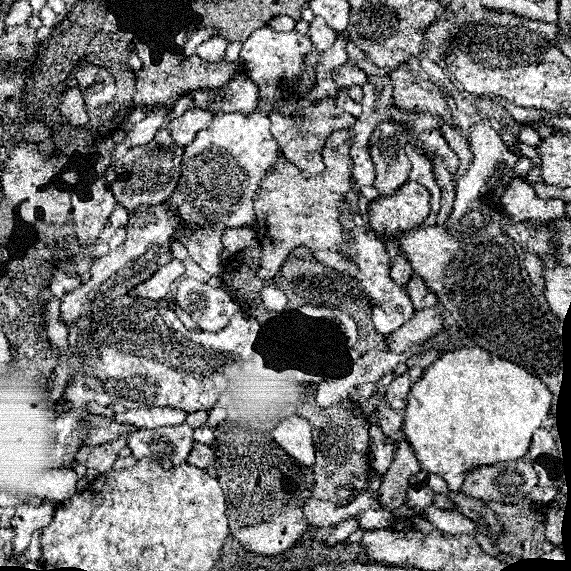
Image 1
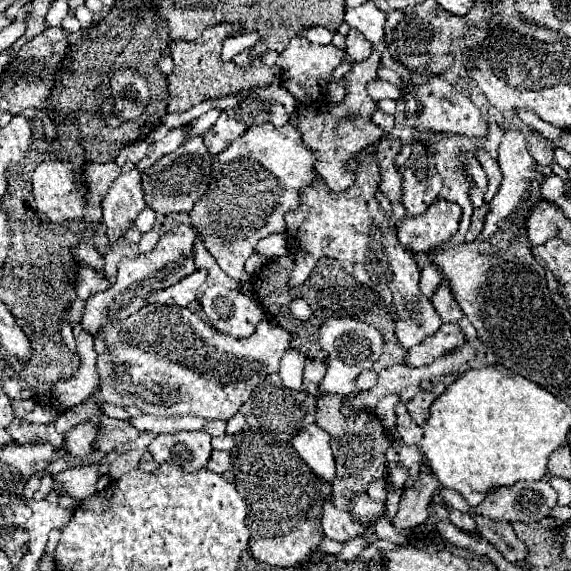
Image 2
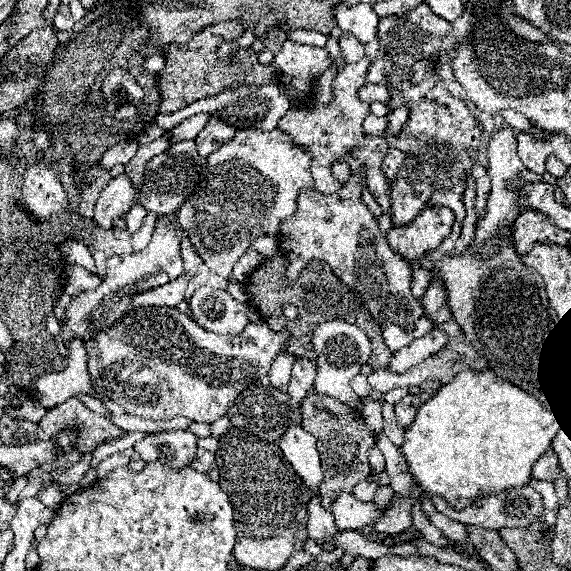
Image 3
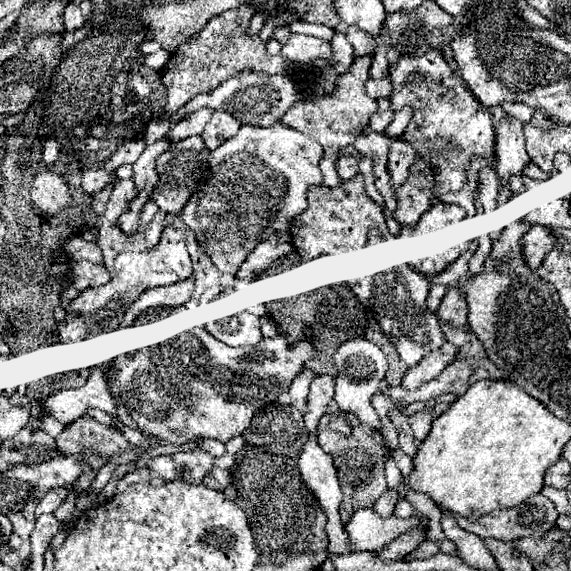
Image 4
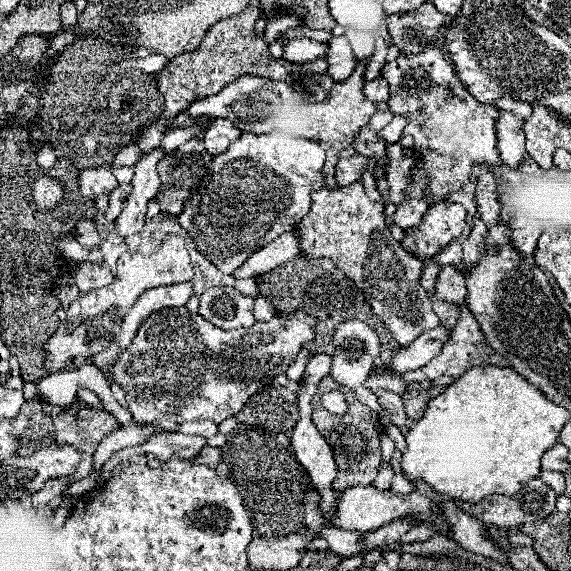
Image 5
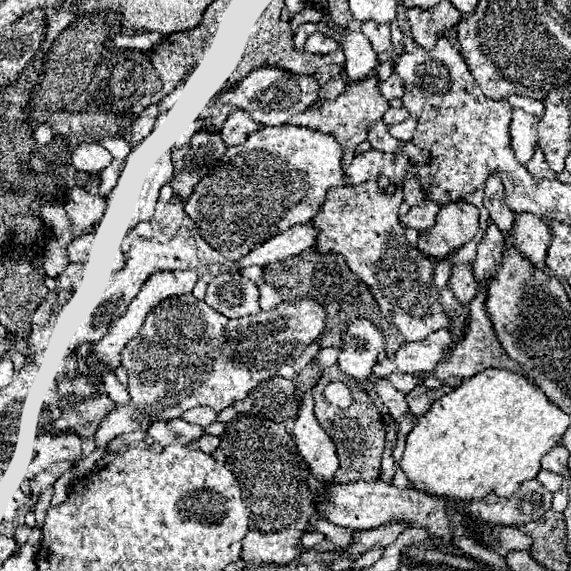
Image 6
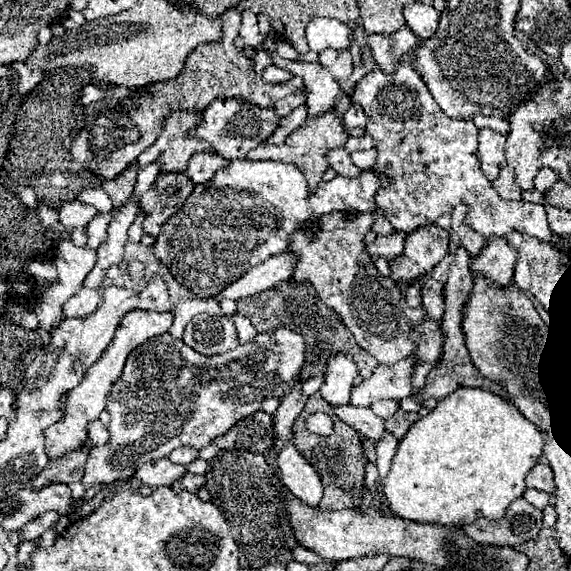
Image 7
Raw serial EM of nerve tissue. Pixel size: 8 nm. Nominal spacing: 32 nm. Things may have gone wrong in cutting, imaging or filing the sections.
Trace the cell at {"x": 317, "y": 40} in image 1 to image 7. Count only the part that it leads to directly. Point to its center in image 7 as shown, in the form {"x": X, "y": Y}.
{"x": 339, "y": 63}

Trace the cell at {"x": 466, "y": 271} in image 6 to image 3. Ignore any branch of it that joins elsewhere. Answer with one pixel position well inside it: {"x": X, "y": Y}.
{"x": 434, "y": 302}

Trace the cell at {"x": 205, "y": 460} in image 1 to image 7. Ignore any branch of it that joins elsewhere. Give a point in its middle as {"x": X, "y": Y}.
{"x": 191, "y": 483}

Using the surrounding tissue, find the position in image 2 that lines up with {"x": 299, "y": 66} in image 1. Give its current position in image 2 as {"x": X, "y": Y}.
{"x": 334, "y": 78}

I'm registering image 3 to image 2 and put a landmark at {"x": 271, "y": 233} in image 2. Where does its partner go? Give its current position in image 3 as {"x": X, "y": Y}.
{"x": 261, "y": 235}

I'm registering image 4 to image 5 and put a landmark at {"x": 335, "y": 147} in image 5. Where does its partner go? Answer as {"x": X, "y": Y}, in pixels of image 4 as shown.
{"x": 334, "y": 144}

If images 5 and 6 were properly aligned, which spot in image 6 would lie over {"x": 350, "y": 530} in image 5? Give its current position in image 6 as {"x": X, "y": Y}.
{"x": 350, "y": 526}

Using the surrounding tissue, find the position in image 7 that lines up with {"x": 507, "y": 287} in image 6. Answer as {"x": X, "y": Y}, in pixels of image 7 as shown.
{"x": 476, "y": 305}

